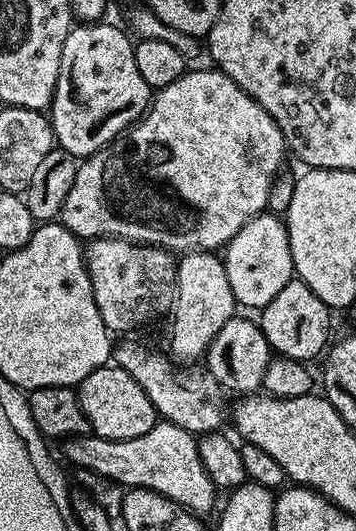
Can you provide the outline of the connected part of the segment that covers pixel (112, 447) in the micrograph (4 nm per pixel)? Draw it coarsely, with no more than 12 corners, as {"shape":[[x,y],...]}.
{"shape":[[196,434],[69,437],[63,457],[204,515],[217,488]]}

